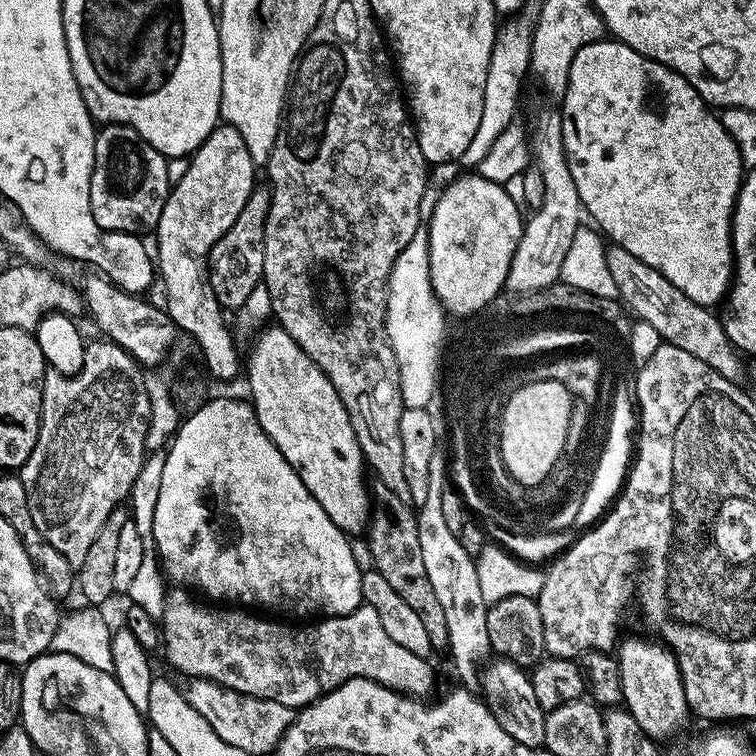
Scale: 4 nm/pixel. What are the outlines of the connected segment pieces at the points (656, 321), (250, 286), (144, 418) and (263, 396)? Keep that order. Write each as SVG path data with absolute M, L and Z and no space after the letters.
M609 247L606 251L606 266L610 266L614 286L627 311L636 320L650 322L650 326L658 330L663 343L678 346L678 350L686 350L686 354L694 354L694 358L718 370L722 378L737 382L745 379L745 361L741 353L732 347L721 317L716 317L712 308L703 308L698 306L698 302L690 302L690 298L686 298L686 294L682 294L682 290L678 290L674 282L666 282L666 278L662 278L658 270L646 266L646 262L638 262L638 258L630 254L630 250Z
M256 186L250 194L249 201L243 207L241 214L235 219L234 224L227 230L208 256L208 280L212 283L214 292L236 292L237 305L246 302L254 288L261 287L264 271L264 227L266 214L270 210L271 191L267 187Z
M107 338L99 339L93 344L83 345L82 370L73 376L45 371L38 442L30 458L18 469L20 480L26 486L34 526L38 526L42 538L46 538L46 542L50 542L50 546L70 562L73 570L79 570L82 562L86 562L86 554L94 538L98 538L98 530L102 530L113 510L125 503L124 499L131 494L144 468L152 409L148 397L149 381L144 380L145 369L126 349L119 348Z
M271 326L258 340L254 352L246 358L246 374L248 370L248 392L250 403L256 412L262 430L282 450L282 458L294 466L298 478L302 478L302 486L318 498L322 510L330 514L330 522L338 526L346 534L363 533L370 519L370 488L364 485L366 465L362 446L358 446L358 438L354 428L350 426L350 414L346 414L346 406L342 406L342 398L338 398L338 390L334 390L334 382L326 378L324 371L286 334L279 326Z

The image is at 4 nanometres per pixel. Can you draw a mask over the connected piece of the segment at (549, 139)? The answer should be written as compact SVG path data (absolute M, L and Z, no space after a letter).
M555 107L544 108L533 118L532 128L530 124L530 147L534 168L540 171L544 201L532 217L527 217L518 250L514 250L506 285L507 291L512 294L542 290L557 283L560 280L562 261L566 259L566 250L570 250L574 234L582 227L578 186L574 186L574 177L566 162L566 150L562 142L562 118Z

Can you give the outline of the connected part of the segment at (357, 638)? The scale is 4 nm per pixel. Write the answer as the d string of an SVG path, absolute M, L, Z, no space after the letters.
M173 587L168 592L162 617L162 651L184 678L213 680L223 688L254 698L270 698L293 710L313 704L319 696L323 696L331 688L337 688L343 680L355 676L370 678L382 686L393 688L395 692L417 698L427 697L427 692L436 684L436 676L428 665L429 661L418 654L410 654L406 646L398 646L398 642L394 642L394 638L386 634L378 612L369 604L363 603L345 616L325 616L315 622L301 623L304 625L299 628L296 624L279 624L276 620L251 616L248 613L251 611L241 610L236 606L199 604L187 595L191 596L183 587Z

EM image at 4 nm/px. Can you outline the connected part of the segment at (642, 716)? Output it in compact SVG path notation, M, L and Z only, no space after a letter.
M632 636L629 640L621 639L614 657L621 672L623 707L634 714L634 722L638 722L638 726L642 726L642 730L646 730L652 740L663 742L683 730L690 721L690 709L676 653L669 645L653 640L643 640L640 636Z

